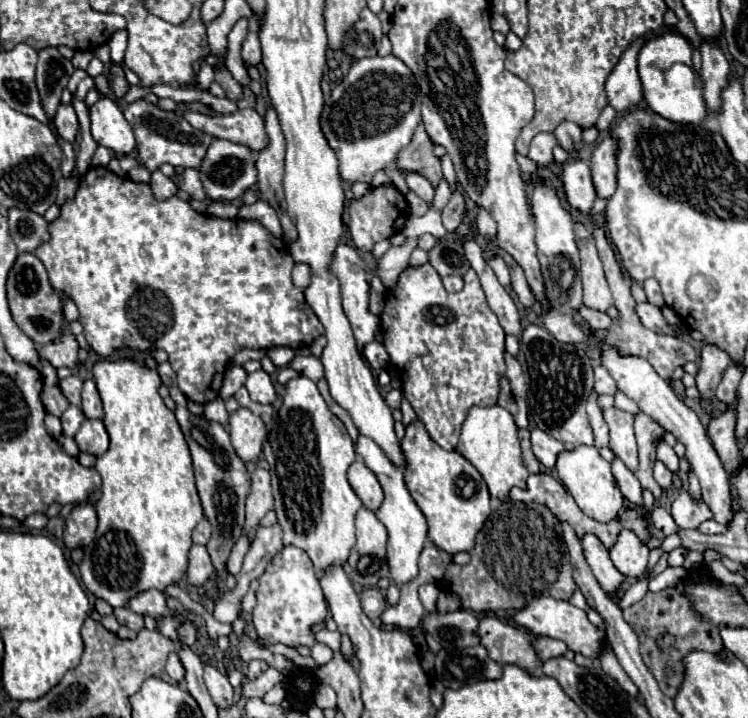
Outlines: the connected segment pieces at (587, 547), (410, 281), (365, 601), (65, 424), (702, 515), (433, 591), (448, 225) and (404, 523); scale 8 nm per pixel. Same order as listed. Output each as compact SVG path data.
M586 534L582 538L582 548L584 548L584 556L590 564L592 574L596 576L598 584L610 592L616 594L620 590L620 586L626 582L626 576L618 572L618 568L612 564L608 550L604 548L604 544L594 536L594 534Z
M429 262L416 268L408 266L400 274L396 290L390 292L390 298L386 298L380 320L384 338L382 344L400 372L404 396L416 410L418 418L426 424L432 440L444 450L454 450L468 410L472 406L494 406L500 394L500 376L504 374L504 330L500 328L496 314L486 304L476 272L470 268L464 288L450 294L444 290L442 278Z
M366 588L366 590L362 590L360 602L362 602L364 614L366 614L368 618L372 618L372 620L378 618L378 616L386 610L386 606L388 606L386 598L382 596L382 592L380 592L378 588Z
M70 406L62 416L62 430L64 430L64 436L74 436L76 430L80 428L80 424L84 422L84 414L78 406Z
M674 474L674 488L678 490L678 498L672 504L672 518L676 520L678 528L698 528L704 520L712 518L710 508L704 504L704 500L694 500L686 488L682 488L682 482L678 474Z
M424 584L418 590L418 594L420 594L420 602L422 602L424 610L426 612L434 612L436 610L436 600L438 600L438 594L440 594L438 586L436 584Z
M454 190L452 198L442 210L442 222L448 232L454 232L462 224L462 214L464 214L464 196L460 190Z
M360 434L358 440L356 440L356 454L376 474L376 478L380 480L380 484L384 488L384 502L376 510L376 516L388 530L388 566L390 566L392 580L398 586L402 586L408 580L416 578L416 574L418 574L418 556L420 556L420 552L424 548L426 534L428 534L426 518L420 512L420 508L416 506L416 502L412 500L412 496L410 496L410 492L408 492L408 488L404 484L402 468L398 468L372 438Z

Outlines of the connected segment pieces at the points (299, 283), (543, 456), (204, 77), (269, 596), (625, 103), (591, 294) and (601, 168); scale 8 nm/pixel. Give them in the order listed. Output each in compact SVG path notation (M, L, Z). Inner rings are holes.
M295 264L292 270L292 281L296 287L306 288L310 283L311 272L306 264Z
M534 428L532 430L532 450L534 450L536 458L542 462L542 466L554 468L556 456L564 450L564 446L556 438L542 432L540 428Z
M204 64L200 68L200 72L198 72L198 88L200 90L208 90L212 82L214 82L214 68L208 66L208 64Z
M286 546L272 562L268 570L260 576L260 586L256 590L258 604L252 612L252 620L258 632L258 638L264 644L286 644L286 646L314 646L312 626L324 622L328 614L326 598L322 594L318 576L314 572L312 560L302 548Z
M646 36L634 40L620 56L616 68L606 80L606 94L608 94L608 104L614 106L614 110L624 112L632 110L642 102L642 84L638 78L638 68L636 68L636 58L638 50L646 42Z
M576 222L574 234L576 234L576 244L578 244L578 252L580 252L580 262L582 262L580 276L582 276L582 284L584 284L584 304L588 308L606 312L614 302L612 302L608 282L604 278L602 262L598 258L592 232L586 230L580 222Z
M604 136L602 142L596 144L590 172L598 198L610 198L616 192L616 140L612 136Z

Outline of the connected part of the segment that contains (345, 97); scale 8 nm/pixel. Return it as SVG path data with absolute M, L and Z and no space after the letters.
M374 56L374 58L362 58L356 60L350 66L350 72L346 78L334 86L330 100L324 104L322 116L320 116L320 126L322 134L328 140L330 148L336 152L338 162L340 162L340 178L346 182L368 182L372 176L392 164L396 160L396 154L408 146L412 140L412 132L420 122L420 90L416 84L414 74L410 68L398 60L396 56Z

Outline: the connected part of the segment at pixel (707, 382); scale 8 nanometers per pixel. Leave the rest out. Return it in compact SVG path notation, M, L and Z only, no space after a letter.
M706 344L700 354L700 370L696 374L696 388L704 402L712 402L716 388L724 376L724 370L732 364L730 356L718 346Z

